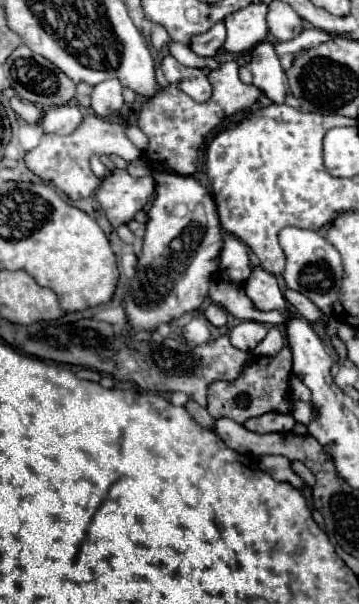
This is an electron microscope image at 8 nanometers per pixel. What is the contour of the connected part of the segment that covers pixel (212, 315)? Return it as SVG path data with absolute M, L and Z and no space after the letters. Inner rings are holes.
M210 304L204 314L206 314L208 322L214 324L214 326L224 326L226 320L228 320L228 312L222 306L218 306L218 304Z

